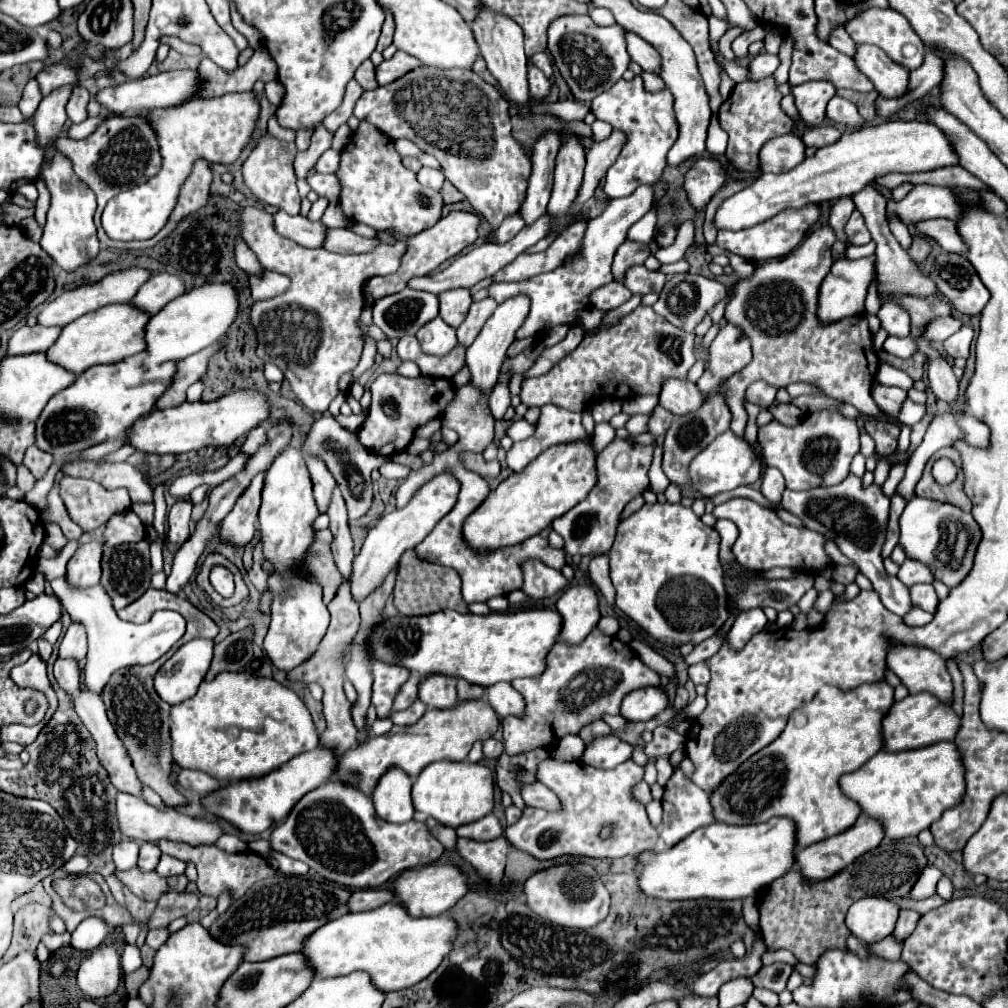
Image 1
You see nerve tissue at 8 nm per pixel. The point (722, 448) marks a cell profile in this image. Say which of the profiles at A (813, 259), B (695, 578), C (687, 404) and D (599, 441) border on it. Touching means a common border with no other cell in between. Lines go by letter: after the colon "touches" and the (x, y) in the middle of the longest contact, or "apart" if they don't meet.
A: touches (735, 432)
B: apart
C: apart
D: apart

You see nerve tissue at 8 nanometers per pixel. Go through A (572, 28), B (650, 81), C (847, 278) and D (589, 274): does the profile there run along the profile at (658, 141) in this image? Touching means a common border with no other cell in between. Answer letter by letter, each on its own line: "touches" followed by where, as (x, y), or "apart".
A: touches (605, 90)
B: touches (650, 90)
C: apart
D: touches (632, 192)

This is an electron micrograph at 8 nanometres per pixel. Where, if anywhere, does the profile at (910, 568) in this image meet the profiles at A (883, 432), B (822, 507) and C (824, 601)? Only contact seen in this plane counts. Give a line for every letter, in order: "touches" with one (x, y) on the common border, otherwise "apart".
A: apart
B: touches (902, 582)
C: apart

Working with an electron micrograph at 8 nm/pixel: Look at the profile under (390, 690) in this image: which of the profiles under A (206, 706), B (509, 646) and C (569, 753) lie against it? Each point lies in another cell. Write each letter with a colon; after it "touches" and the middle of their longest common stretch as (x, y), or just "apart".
A: apart
B: touches (393, 664)
C: apart

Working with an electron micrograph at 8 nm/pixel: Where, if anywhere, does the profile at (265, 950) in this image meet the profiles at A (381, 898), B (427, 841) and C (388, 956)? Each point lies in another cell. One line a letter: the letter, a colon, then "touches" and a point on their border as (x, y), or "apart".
A: touches (348, 900)
B: touches (336, 882)
C: touches (319, 928)

